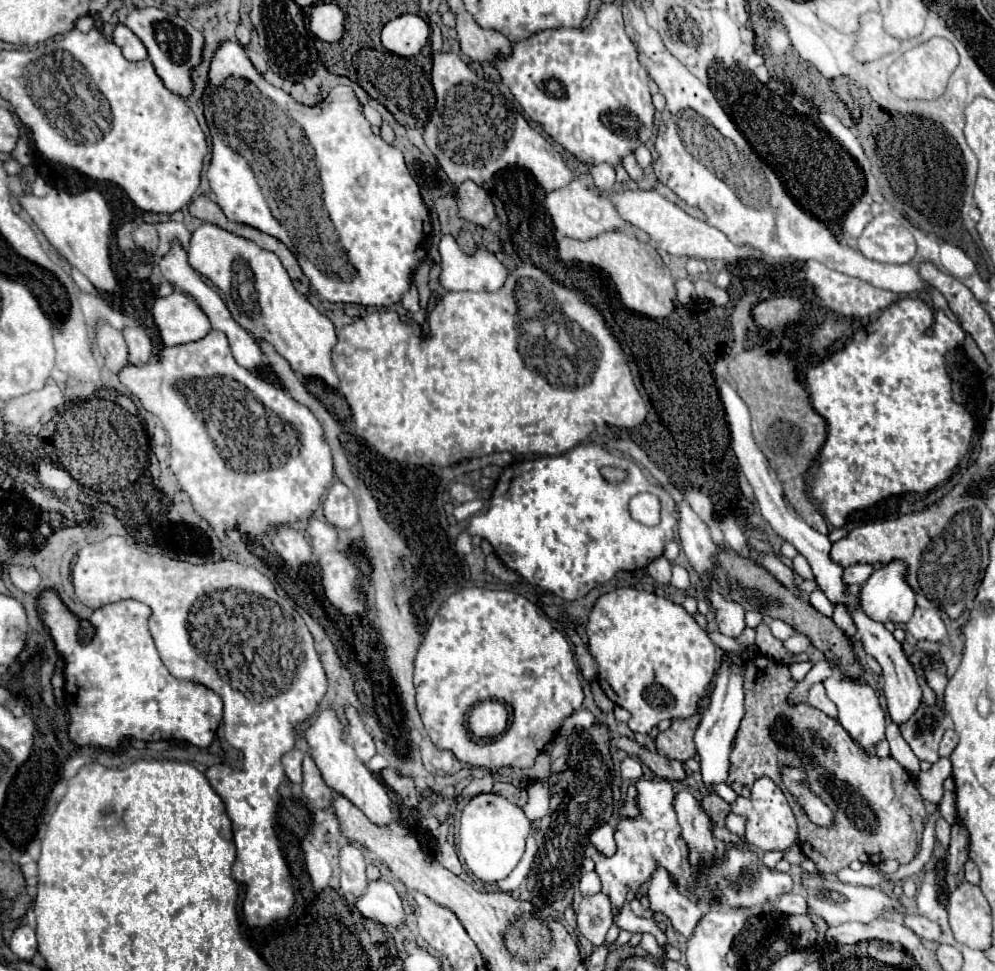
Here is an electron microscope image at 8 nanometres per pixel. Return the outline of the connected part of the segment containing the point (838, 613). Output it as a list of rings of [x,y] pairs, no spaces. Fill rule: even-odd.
[[[843,603],[833,605],[833,621],[835,621],[835,625],[837,625],[839,629],[845,629],[845,633],[849,633],[849,637],[853,637],[853,633],[855,633],[855,623],[853,623],[853,619],[851,619],[851,615],[847,613],[847,609],[845,609]]]

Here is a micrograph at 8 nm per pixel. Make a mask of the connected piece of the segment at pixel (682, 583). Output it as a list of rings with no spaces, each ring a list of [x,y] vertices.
[[[673,567],[673,579],[671,579],[671,585],[675,589],[681,589],[681,591],[687,591],[689,589],[689,575],[683,567]]]

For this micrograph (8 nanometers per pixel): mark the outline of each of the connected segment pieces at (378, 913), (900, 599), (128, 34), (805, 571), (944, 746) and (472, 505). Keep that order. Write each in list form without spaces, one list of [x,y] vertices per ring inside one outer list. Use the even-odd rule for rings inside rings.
[[[369,881],[367,893],[355,901],[355,907],[363,917],[397,929],[403,929],[407,919],[401,897],[387,881]]]
[[[891,561],[889,565],[885,565],[879,571],[875,571],[867,579],[867,583],[861,587],[861,591],[857,595],[857,601],[859,601],[861,611],[867,617],[871,617],[873,621],[905,625],[911,619],[913,609],[915,609],[915,593],[913,593],[913,589],[905,581],[905,563]]]
[[[117,25],[113,31],[113,41],[129,61],[141,61],[147,59],[147,49],[141,43],[141,39],[125,25]]]
[[[797,555],[797,557],[793,559],[791,569],[793,569],[799,577],[803,577],[803,579],[815,579],[815,575],[813,575],[813,571],[811,571],[811,567],[809,567],[809,563],[807,563],[807,559],[805,559],[803,555]]]
[[[947,729],[947,731],[945,731],[945,735],[943,735],[943,739],[941,739],[939,755],[941,755],[941,757],[949,757],[949,755],[953,753],[953,749],[957,747],[957,741],[959,741],[957,733],[955,733],[953,729]]]
[[[479,499],[467,501],[467,503],[459,505],[459,507],[455,507],[455,519],[457,519],[459,523],[463,523],[463,521],[467,521],[473,513],[477,513],[479,509],[481,509],[481,501],[479,501]]]

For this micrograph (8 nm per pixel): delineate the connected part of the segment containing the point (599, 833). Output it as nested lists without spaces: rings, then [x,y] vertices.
[[[601,825],[599,829],[595,829],[589,836],[589,841],[593,847],[603,855],[603,857],[611,857],[617,851],[617,843],[615,843],[615,829],[611,825]]]

